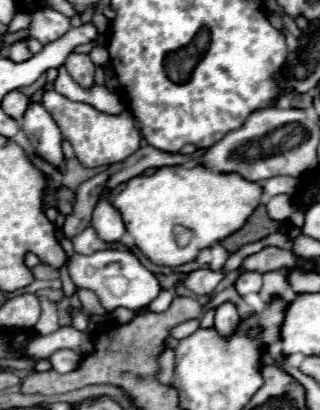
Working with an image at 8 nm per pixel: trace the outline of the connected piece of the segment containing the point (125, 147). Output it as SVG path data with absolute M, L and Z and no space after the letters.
M55 89L45 91L41 103L49 111L49 115L55 119L55 123L59 125L63 139L67 139L73 145L75 157L81 161L83 167L101 167L101 165L113 165L113 163L125 161L141 145L141 135L129 111L121 115L107 115L107 113L97 111L89 103L69 101Z

